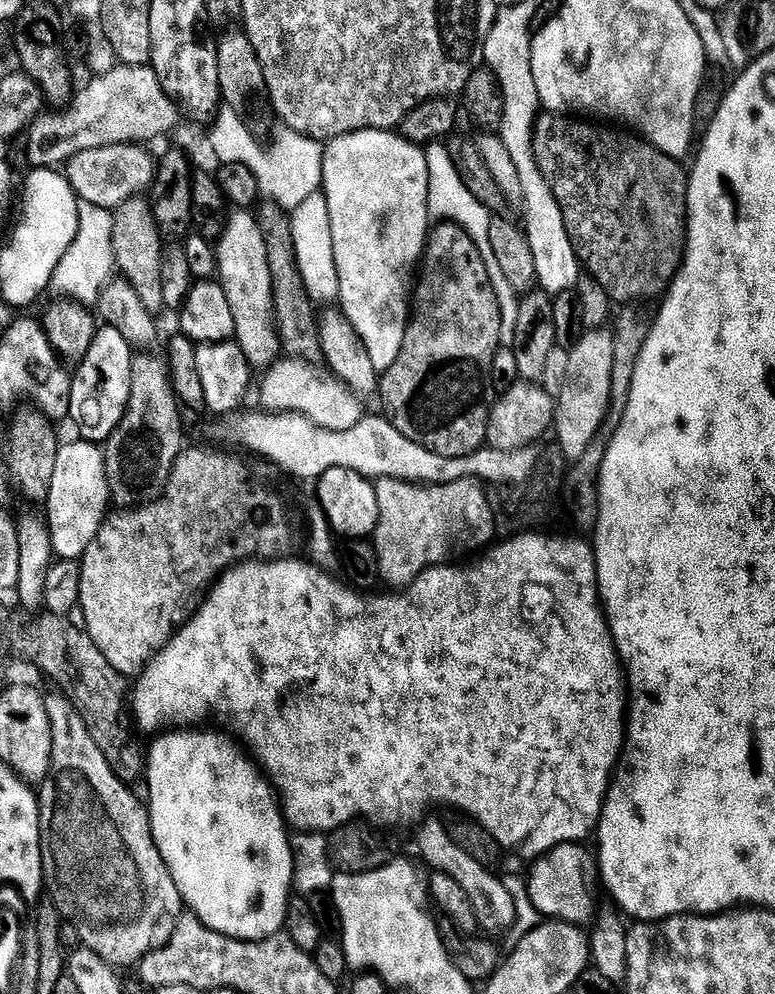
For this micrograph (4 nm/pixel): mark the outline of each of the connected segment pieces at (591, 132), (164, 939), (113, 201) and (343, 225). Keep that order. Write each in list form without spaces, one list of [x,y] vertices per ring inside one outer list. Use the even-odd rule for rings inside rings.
[[[580,118],[548,119],[552,120],[539,125],[538,140],[544,143],[556,167],[555,183],[558,185],[560,206],[587,271],[607,290],[610,300],[617,305],[663,297],[684,263],[688,243],[689,173],[683,168],[685,165],[662,154],[643,138],[615,132],[620,131],[615,127],[599,128],[596,125],[599,123],[585,122]]]
[[[55,694],[47,697],[49,716],[56,716],[56,735],[53,746],[56,747],[55,754],[52,755],[51,775],[55,777],[64,768],[80,768],[84,774],[90,778],[94,784],[96,792],[100,792],[100,798],[106,806],[108,812],[112,812],[114,820],[124,822],[124,836],[128,838],[126,848],[132,848],[136,862],[142,870],[146,892],[148,892],[148,944],[157,948],[162,948],[170,942],[170,938],[176,932],[176,927],[180,924],[181,916],[185,915],[186,905],[158,846],[152,837],[152,823],[148,817],[148,809],[143,799],[139,800],[135,796],[133,789],[129,785],[123,784],[114,774],[110,762],[106,762],[106,754],[98,750],[98,742],[94,742],[92,731],[83,716],[74,707],[73,701],[67,695]]]
[[[139,143],[110,144],[100,149],[82,150],[67,162],[66,175],[85,205],[115,210],[128,200],[143,197],[144,191],[155,185],[158,164],[154,158],[152,161],[147,150]]]
[[[392,130],[348,132],[327,145],[322,191],[329,204],[340,279],[338,300],[344,303],[342,316],[364,343],[376,371],[383,374],[394,364],[403,344],[414,273],[428,243],[427,154],[421,145],[412,144]]]

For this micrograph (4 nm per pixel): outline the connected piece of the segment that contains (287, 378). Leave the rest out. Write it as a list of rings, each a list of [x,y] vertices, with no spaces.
[[[293,357],[275,359],[260,388],[261,407],[271,412],[300,412],[310,420],[319,416],[364,416],[361,399],[338,378],[314,368],[311,363],[296,361]]]

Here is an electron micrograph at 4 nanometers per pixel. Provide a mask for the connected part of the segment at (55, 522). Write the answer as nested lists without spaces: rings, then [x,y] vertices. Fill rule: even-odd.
[[[78,440],[61,445],[46,501],[52,547],[59,559],[73,562],[83,559],[90,545],[96,540],[96,534],[107,519],[106,512],[110,504],[110,486],[106,470],[108,463],[105,453],[97,443]],[[87,517],[93,517],[92,524],[88,524]]]

